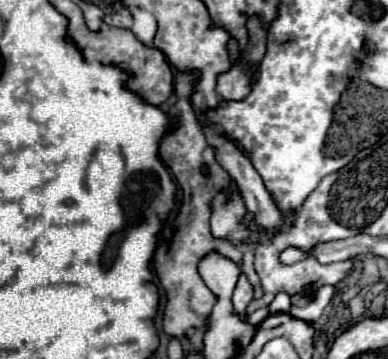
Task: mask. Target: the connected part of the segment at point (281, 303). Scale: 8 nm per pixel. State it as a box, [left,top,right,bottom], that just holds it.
[269,293,291,313]

